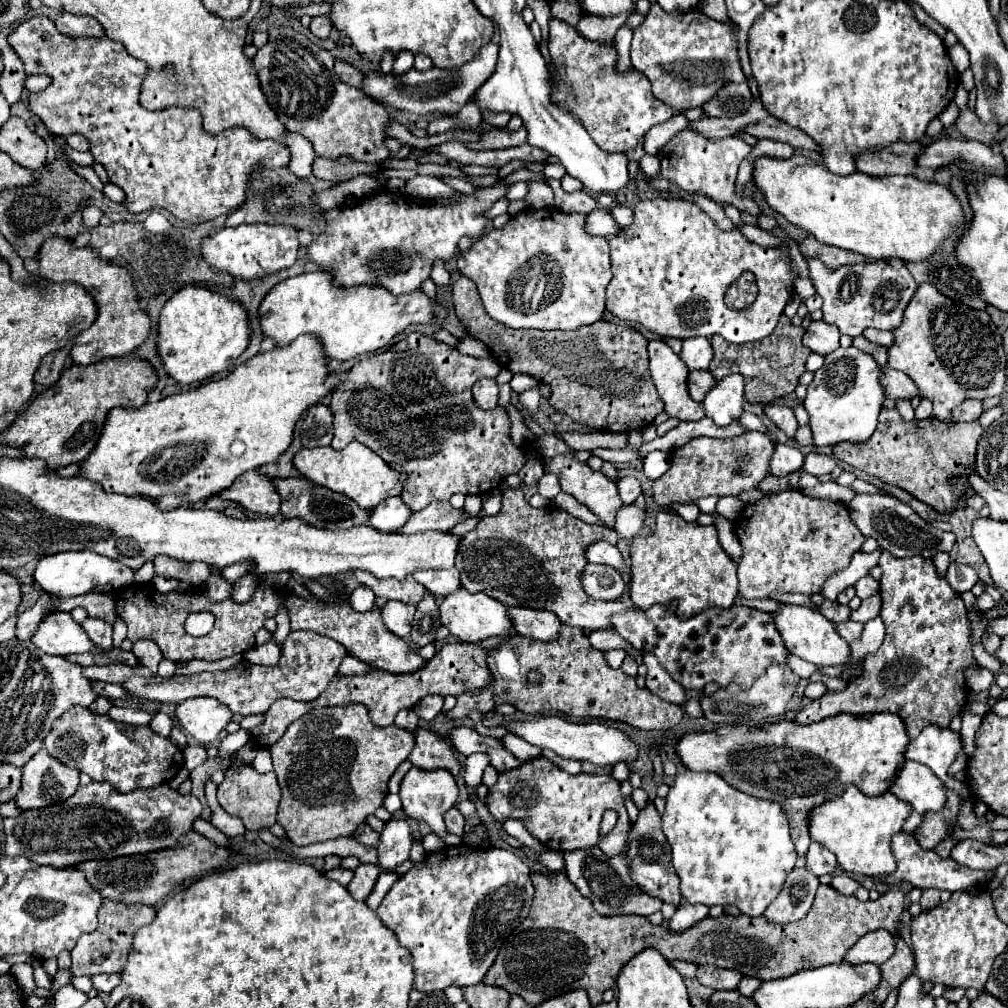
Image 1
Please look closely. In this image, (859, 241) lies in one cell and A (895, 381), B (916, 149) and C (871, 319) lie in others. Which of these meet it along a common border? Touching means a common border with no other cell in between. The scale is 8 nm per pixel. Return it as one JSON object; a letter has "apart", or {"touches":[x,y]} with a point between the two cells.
{"A":"apart","B":{"touches":[883,176]},"C":{"touches":[877,259]}}

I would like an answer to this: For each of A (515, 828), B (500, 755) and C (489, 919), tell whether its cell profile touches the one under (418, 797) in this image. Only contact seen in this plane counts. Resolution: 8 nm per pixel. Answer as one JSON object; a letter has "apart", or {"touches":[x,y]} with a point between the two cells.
{"A":"apart","B":"apart","C":{"touches":[454,846]}}

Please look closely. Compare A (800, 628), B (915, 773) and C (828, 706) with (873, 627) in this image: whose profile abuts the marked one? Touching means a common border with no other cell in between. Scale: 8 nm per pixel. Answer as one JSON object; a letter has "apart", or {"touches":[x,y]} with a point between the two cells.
{"A":{"touches":[850,651]},"B":"apart","C":{"touches":[883,637]}}

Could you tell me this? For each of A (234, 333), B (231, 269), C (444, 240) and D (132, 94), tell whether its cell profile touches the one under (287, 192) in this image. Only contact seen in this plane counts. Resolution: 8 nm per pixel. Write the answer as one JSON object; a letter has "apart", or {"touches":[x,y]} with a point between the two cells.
{"A":"apart","B":{"touches":[264,222]},"C":{"touches":[323,225]},"D":{"touches":[250,185]}}

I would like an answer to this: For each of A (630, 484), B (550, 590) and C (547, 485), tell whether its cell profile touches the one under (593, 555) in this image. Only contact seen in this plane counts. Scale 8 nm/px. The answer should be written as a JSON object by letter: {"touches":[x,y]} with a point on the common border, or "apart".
{"A":"apart","B":{"touches":[595,542]},"C":"apart"}

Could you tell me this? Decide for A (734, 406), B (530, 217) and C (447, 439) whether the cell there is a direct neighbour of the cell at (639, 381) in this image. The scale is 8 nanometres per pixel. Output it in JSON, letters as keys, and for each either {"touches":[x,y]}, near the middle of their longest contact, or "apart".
{"A":"apart","B":{"touches":[519,328]},"C":{"touches":[496,361]}}

